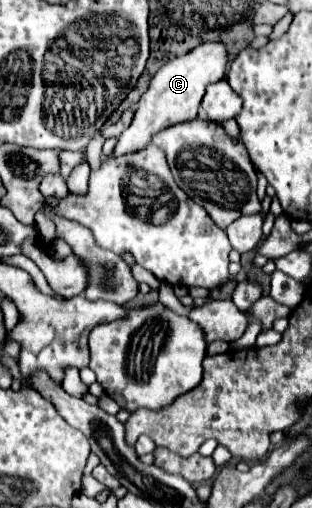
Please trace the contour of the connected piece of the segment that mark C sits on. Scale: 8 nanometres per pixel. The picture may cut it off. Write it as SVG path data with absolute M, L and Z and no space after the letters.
M222 43L198 45L190 53L176 57L168 61L166 65L162 65L158 73L152 77L148 91L140 97L136 111L134 111L134 119L130 127L118 137L118 143L110 157L120 157L120 155L142 151L144 147L150 145L150 139L164 127L172 127L180 121L196 119L206 87L224 77L224 67L226 67L226 47Z

